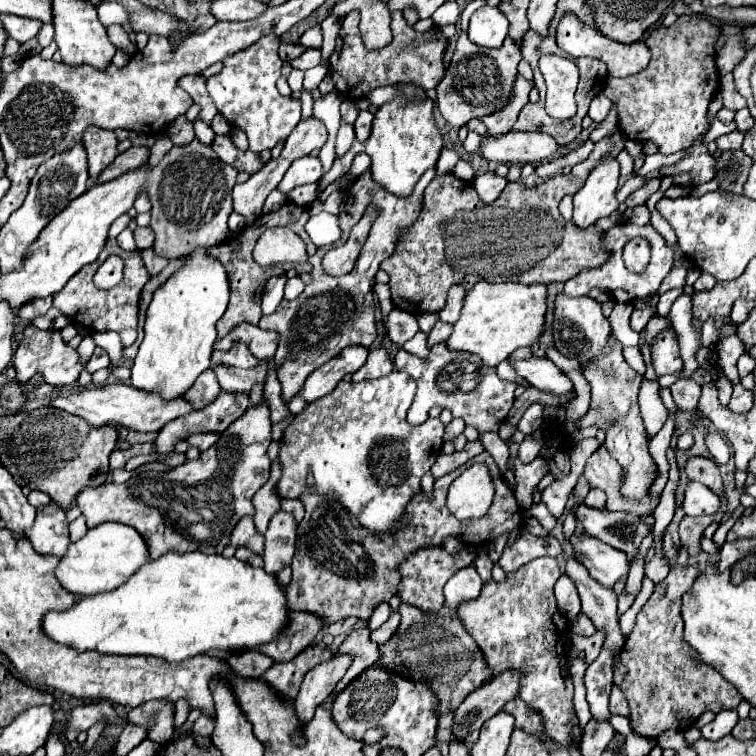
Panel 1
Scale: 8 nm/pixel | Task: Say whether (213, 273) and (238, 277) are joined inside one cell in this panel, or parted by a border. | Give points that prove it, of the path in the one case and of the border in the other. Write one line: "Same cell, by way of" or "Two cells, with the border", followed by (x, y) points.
Two cells, with the border (207, 249), (207, 255), (211, 256), (211, 259), (218, 260), (225, 268), (229, 280), (229, 302), (224, 315), (216, 322), (217, 337)

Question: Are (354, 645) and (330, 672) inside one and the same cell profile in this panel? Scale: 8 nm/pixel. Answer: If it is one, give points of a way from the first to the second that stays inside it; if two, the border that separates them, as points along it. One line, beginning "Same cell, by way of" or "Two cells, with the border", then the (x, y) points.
Two cells, with the border (335, 693), (338, 682), (346, 674), (346, 670), (350, 667), (352, 661), (352, 656), (350, 655), (337, 655)

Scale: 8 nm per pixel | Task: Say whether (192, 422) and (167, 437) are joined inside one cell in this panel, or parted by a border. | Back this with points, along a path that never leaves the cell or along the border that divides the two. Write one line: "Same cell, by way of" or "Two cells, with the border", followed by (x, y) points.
Same cell, by way of (179, 432)

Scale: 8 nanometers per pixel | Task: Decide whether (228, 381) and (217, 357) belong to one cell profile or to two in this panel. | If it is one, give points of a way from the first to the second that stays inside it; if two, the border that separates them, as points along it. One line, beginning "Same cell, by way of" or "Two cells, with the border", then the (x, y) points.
Two cells, with the border (213, 365), (227, 364), (239, 369), (252, 369), (257, 368), (261, 364), (261, 361)

